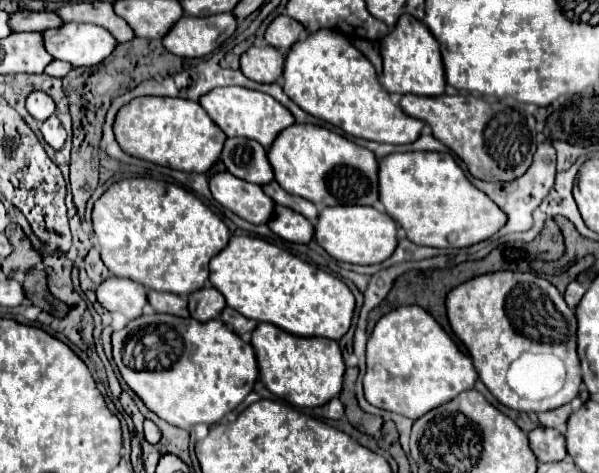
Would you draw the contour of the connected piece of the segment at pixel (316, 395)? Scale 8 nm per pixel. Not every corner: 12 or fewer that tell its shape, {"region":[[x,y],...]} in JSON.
{"region":[[258,324],[260,380],[292,406],[340,394],[336,340]]}

